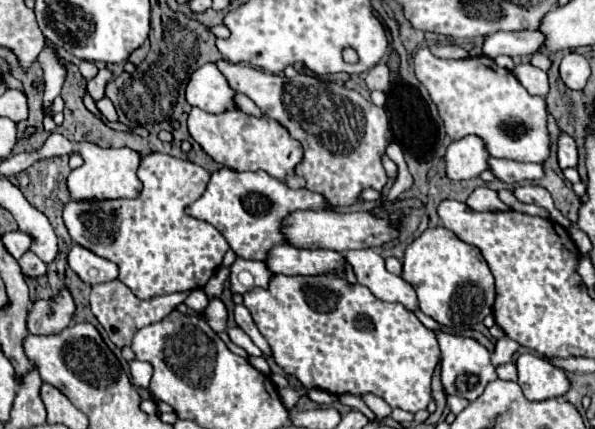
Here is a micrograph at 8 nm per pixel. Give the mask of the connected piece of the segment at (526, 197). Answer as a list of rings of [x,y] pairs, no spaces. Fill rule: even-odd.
[[[517,185],[515,187],[515,197],[523,203],[535,203],[535,205],[541,205],[545,209],[553,209],[553,199],[551,199],[551,193],[539,185]]]

